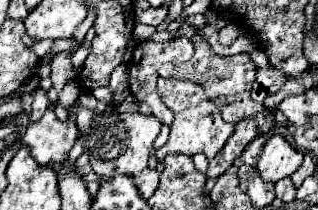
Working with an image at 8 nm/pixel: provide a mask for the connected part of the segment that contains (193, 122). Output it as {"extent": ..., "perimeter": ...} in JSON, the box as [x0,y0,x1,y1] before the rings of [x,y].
{"extent":[155,77,233,161],"perimeter":[[[159,77],[157,91],[159,91],[163,103],[175,113],[175,119],[173,119],[167,143],[161,149],[157,149],[157,153],[155,153],[157,159],[163,161],[163,157],[169,155],[169,153],[183,153],[183,155],[205,153],[207,159],[213,159],[223,149],[223,145],[229,139],[229,135],[233,133],[233,123],[223,121],[217,105],[211,103],[205,97],[203,87],[199,87],[197,83]]]}

